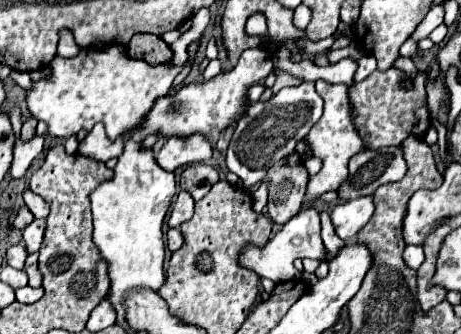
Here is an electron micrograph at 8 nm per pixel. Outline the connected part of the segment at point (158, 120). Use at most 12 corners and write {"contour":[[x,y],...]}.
{"contour":[[263,50],[233,70],[159,98],[131,134],[207,136],[247,108],[245,92],[273,70]]}

